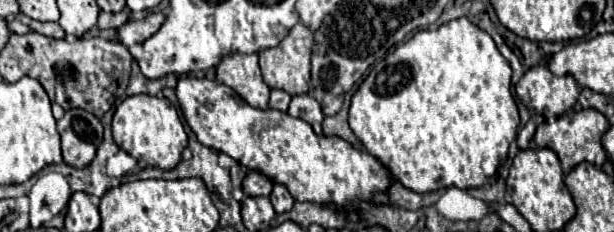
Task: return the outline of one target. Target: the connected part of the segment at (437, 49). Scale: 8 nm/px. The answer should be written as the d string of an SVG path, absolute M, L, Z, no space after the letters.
M461 16L457 20L445 22L443 26L439 26L437 30L421 30L417 32L411 40L407 40L405 44L401 44L391 56L387 56L387 68L385 72L379 74L369 74L363 84L359 86L359 90L353 94L351 98L351 110L349 110L349 126L353 130L353 134L361 140L361 144L367 148L367 152L371 156L375 156L389 172L395 180L399 180L405 188L411 188L413 192L433 192L439 188L479 188L487 182L487 178L491 178L497 168L501 166L503 160L507 160L507 152L511 142L517 138L517 128L519 128L519 110L517 110L517 102L511 94L511 66L509 62L501 56L501 52L497 50L493 38L481 30L477 24L473 24L469 18Z

